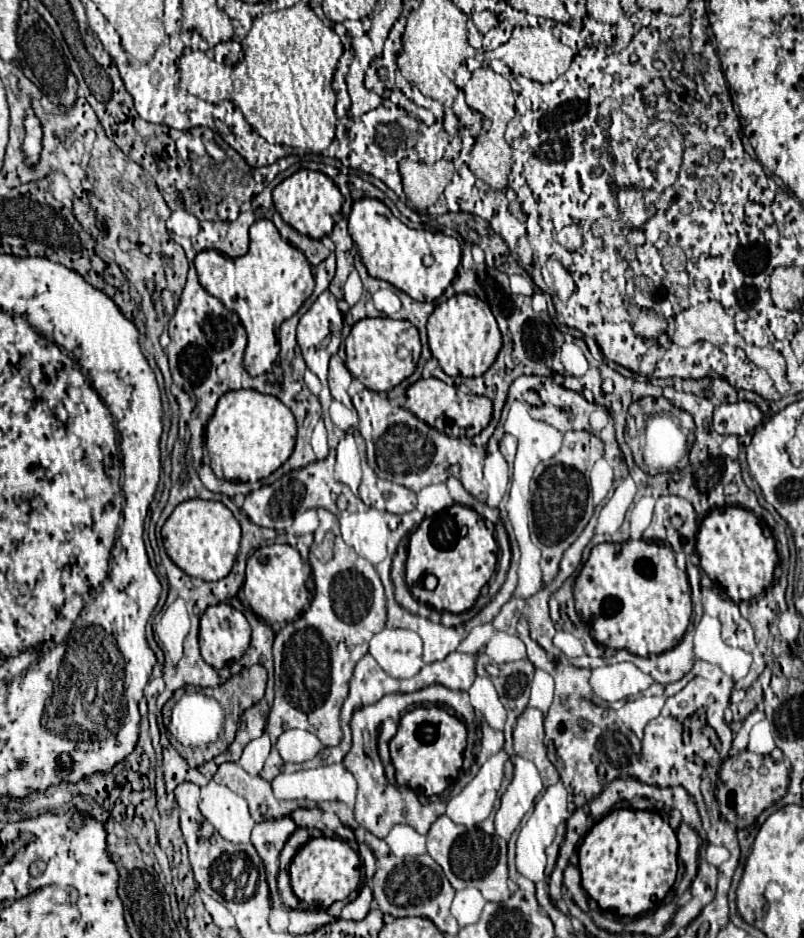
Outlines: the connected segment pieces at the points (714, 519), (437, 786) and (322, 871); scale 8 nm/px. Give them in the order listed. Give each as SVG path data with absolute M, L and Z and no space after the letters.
M721 507L709 511L701 521L695 551L699 555L699 567L709 575L711 581L719 583L721 593L735 603L753 599L773 581L777 563L773 533L743 507Z
M417 707L407 711L399 721L395 737L389 741L397 783L411 787L417 793L423 791L427 797L443 793L449 787L449 783L455 781L461 769L465 745L467 745L465 725L457 717L443 711L441 707Z
M313 837L299 847L289 867L293 893L315 909L331 907L335 901L347 901L353 891L359 889L359 855L341 839Z

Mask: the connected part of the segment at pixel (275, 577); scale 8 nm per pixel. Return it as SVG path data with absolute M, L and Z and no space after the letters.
M267 545L259 547L247 559L247 579L243 593L251 609L267 623L291 623L309 605L309 591L305 587L307 567L299 557L299 551L291 545Z

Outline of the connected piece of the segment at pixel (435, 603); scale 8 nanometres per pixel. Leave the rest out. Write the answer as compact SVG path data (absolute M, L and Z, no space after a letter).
M451 505L431 517L425 517L417 531L409 539L407 549L407 581L423 581L425 575L435 575L439 579L433 591L427 591L419 583L411 587L411 593L425 605L437 611L463 613L473 607L479 591L493 577L497 567L497 543L493 533L485 527L483 519L465 505Z

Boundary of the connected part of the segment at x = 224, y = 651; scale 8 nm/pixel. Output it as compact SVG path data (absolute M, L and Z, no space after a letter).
M229 603L213 605L201 615L201 657L215 669L237 661L249 647L251 627L241 611Z

